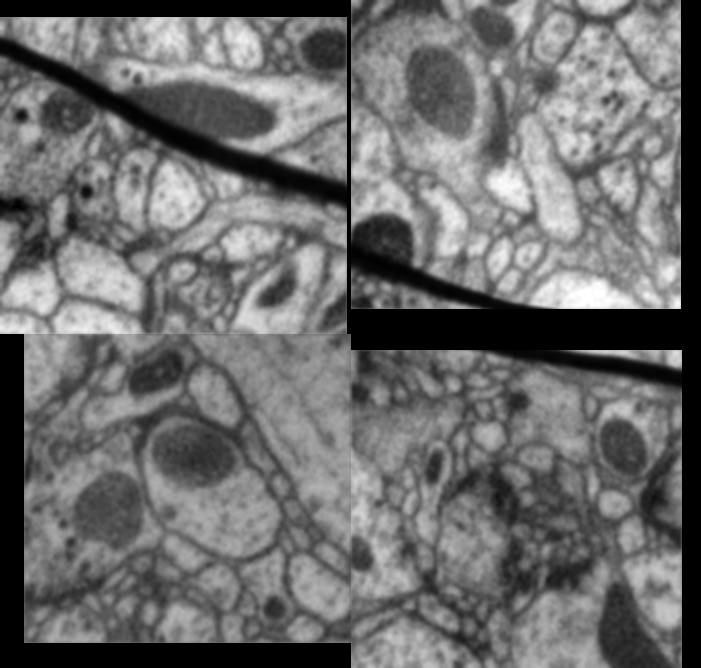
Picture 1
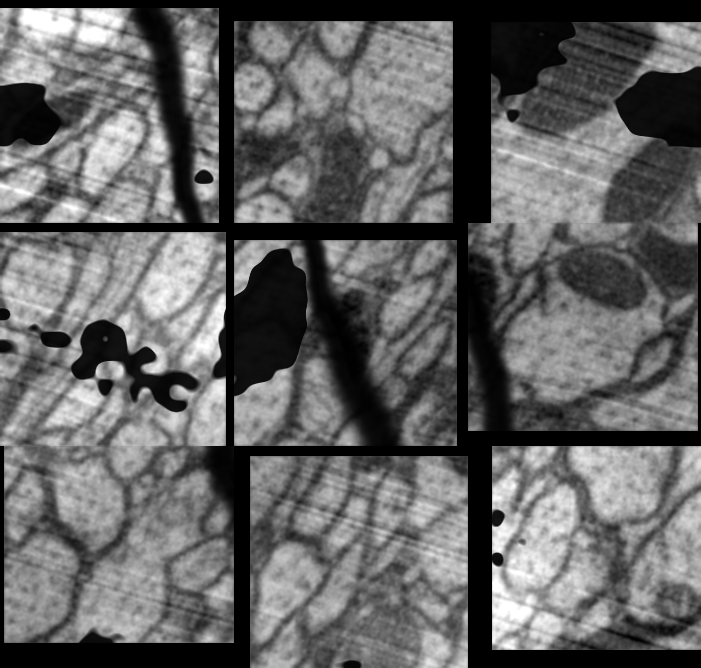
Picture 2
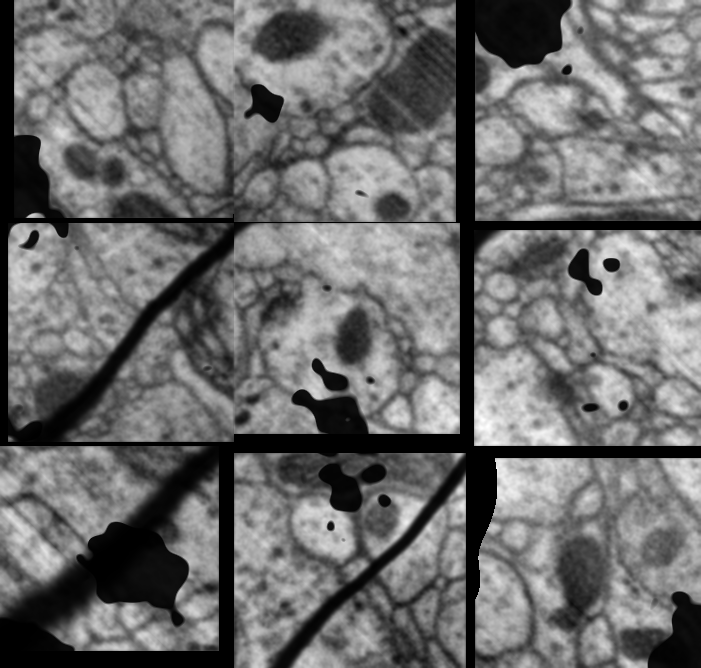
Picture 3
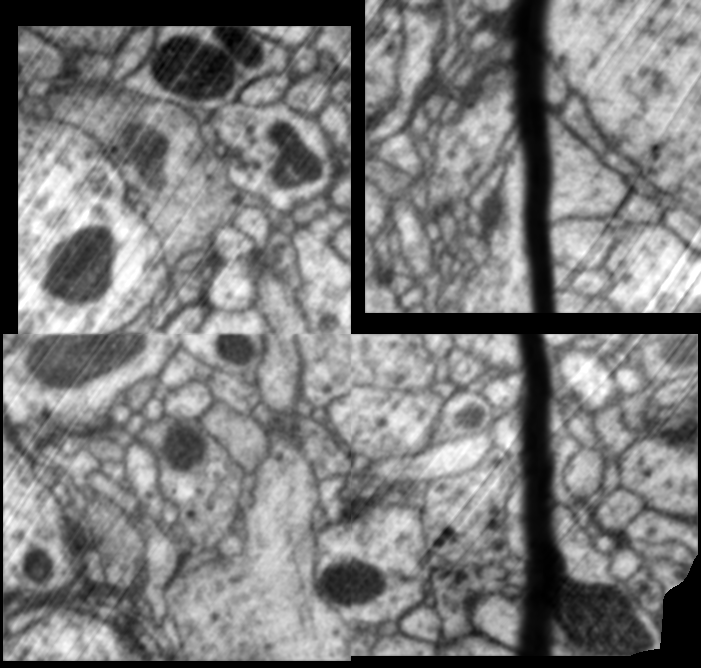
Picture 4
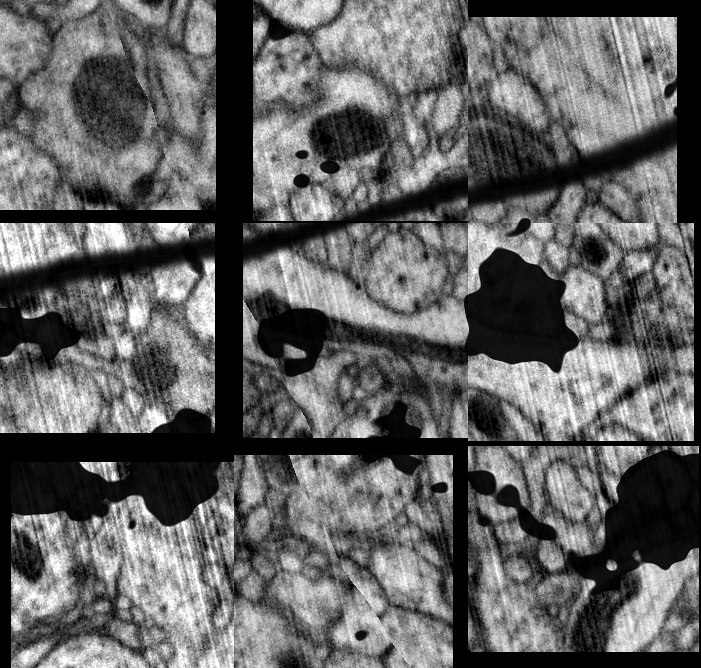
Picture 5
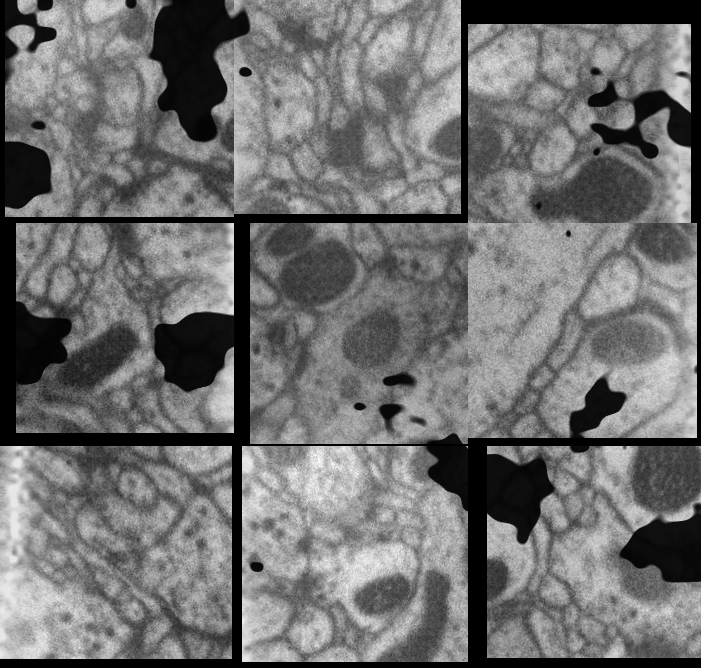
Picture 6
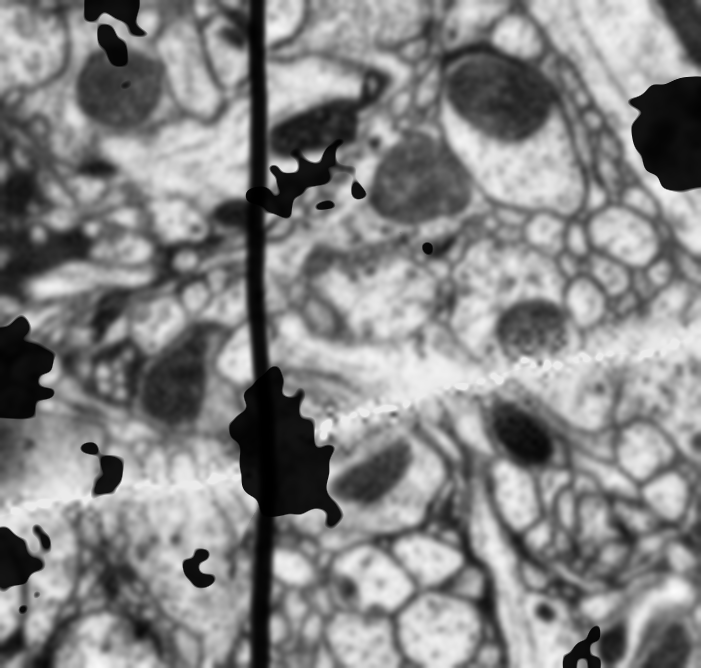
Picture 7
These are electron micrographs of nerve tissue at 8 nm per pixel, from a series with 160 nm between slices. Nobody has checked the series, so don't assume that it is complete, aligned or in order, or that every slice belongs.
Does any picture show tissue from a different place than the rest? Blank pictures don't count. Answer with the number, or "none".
2

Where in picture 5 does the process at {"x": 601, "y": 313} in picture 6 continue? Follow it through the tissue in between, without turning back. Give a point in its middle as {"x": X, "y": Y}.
{"x": 509, "y": 92}

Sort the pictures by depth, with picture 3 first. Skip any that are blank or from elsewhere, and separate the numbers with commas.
3, 4, 6, 1, 5, 7

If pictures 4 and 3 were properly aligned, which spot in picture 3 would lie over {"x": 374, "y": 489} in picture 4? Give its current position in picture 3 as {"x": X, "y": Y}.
{"x": 259, "y": 334}

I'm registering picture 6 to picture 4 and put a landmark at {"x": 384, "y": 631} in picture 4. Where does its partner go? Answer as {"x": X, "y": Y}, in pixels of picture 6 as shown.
{"x": 346, "y": 648}

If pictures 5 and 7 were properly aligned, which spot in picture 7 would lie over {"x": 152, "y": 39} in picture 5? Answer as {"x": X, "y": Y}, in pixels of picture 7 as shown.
{"x": 174, "y": 74}

